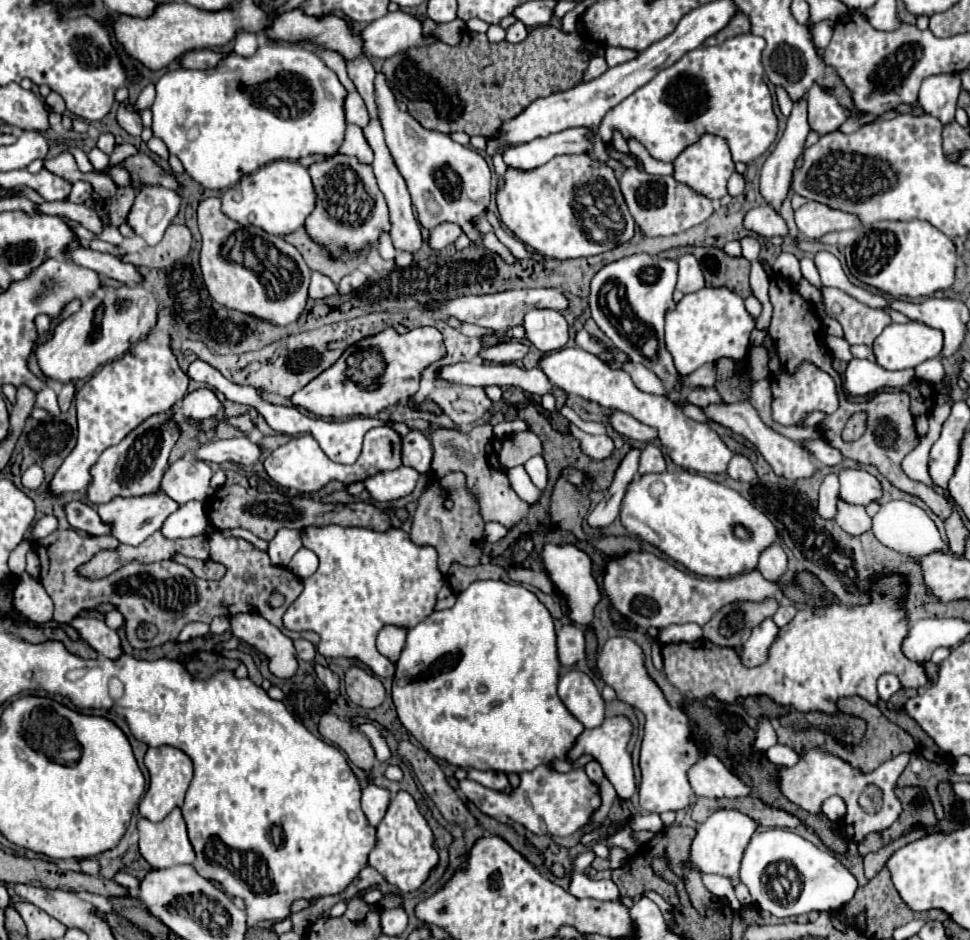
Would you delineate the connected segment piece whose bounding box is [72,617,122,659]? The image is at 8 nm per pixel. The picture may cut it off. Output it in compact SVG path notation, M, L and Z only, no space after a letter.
M76 617L76 619L72 619L72 627L102 657L114 659L114 655L122 655L118 633L114 629L110 629L104 621L92 619L92 617Z

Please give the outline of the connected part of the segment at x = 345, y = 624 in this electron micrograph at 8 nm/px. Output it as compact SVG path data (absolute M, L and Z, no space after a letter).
M336 523L304 527L302 545L318 555L320 565L314 575L302 579L304 591L284 613L284 627L290 631L304 631L304 629L316 631L320 635L318 653L324 657L358 659L364 665L368 665L376 677L392 677L396 673L396 665L388 657L378 653L376 635L386 625L410 629L434 611L438 591L444 585L444 577L436 565L438 561L436 549L430 545L422 547L412 543L410 535L398 527L390 527L386 531L374 531L362 527L342 527Z

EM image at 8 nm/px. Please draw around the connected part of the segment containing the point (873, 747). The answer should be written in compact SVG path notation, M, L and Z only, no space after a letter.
M856 697L856 717L860 717L860 719L866 721L866 735L862 737L862 741L860 741L856 747L822 745L822 749L830 751L830 753L834 753L834 755L842 755L842 759L846 759L848 763L854 763L854 765L860 767L862 771L872 771L874 767L878 767L880 763L892 759L894 755L900 755L900 753L904 753L904 751L906 751L906 753L912 753L912 751L916 749L914 739L912 739L904 729L900 729L896 723L888 721L888 719L880 713L880 709L878 709L876 705L868 703L868 701L862 699L862 697Z

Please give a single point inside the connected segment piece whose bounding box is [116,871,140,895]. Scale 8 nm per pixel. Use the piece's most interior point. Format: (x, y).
(123, 878)

